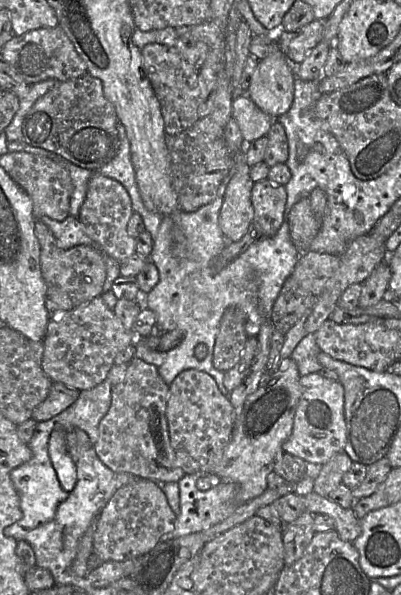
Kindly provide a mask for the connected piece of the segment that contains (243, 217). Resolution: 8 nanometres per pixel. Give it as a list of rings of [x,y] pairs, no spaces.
[[[245,146],[235,155],[236,172],[230,179],[219,214],[219,227],[229,243],[239,241],[253,222],[251,190],[254,185],[245,159]]]

